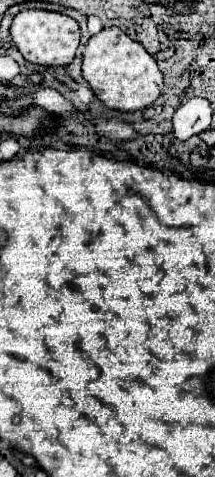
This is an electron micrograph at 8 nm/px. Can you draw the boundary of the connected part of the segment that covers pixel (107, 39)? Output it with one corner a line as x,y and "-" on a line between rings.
104,28
86,42
82,54
82,76
104,106
118,112
136,112
150,106
164,88
156,60
140,42
132,40
120,28

